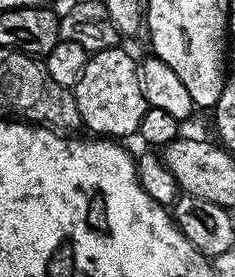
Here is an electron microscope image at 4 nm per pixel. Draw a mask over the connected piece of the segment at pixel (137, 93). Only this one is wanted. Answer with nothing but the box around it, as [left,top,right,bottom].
[75,48,147,139]

